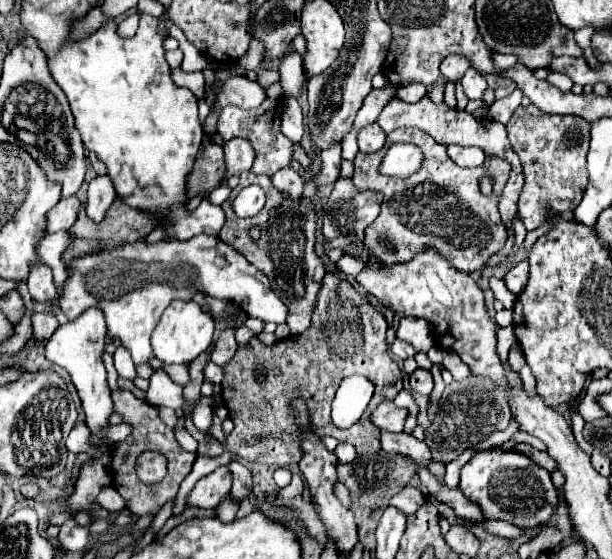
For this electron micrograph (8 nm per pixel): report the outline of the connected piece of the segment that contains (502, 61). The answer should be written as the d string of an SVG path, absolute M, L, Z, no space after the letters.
M491 50L491 57L493 62L495 62L495 66L501 69L510 67L518 61L517 56L511 54L500 54L493 50Z

